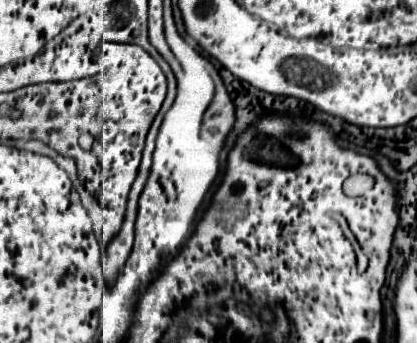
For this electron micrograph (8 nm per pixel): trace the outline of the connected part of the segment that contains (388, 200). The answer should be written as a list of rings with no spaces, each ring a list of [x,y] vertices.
[[[357,157],[357,171],[359,173],[369,173],[373,179],[375,179],[375,187],[373,187],[373,195],[371,195],[371,201],[375,201],[373,207],[367,207],[367,215],[363,213],[363,205],[357,201],[357,199],[351,199],[351,205],[349,209],[345,209],[345,219],[349,223],[349,229],[353,231],[353,235],[357,237],[359,245],[363,251],[367,251],[367,257],[369,257],[369,267],[367,271],[363,273],[365,275],[365,281],[377,281],[377,283],[383,283],[385,281],[385,267],[389,263],[389,249],[391,249],[391,241],[393,241],[393,233],[395,233],[395,227],[397,227],[397,213],[395,213],[395,193],[393,193],[393,185],[389,183],[389,179],[377,169],[377,163],[369,157]]]

